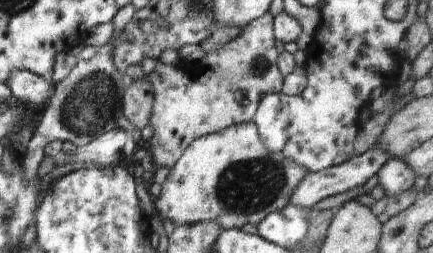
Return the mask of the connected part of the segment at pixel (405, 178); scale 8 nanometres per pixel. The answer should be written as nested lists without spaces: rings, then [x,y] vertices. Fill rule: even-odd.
[[[391,157],[384,162],[377,178],[385,194],[397,198],[399,194],[407,192],[414,186],[416,176],[403,159]]]

